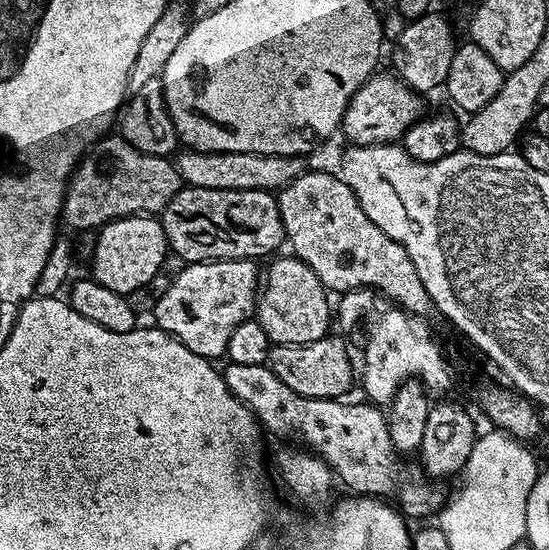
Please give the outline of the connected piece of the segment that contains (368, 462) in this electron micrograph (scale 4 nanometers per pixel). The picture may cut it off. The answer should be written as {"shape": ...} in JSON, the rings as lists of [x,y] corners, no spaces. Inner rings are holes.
{"shape":[[[228,363],[225,368],[223,368],[222,374],[226,381],[226,385],[230,389],[230,393],[234,397],[238,397],[238,401],[242,401],[250,408],[250,410],[252,410],[252,415],[256,419],[256,422],[260,424],[261,428],[263,428],[267,434],[269,431],[272,435],[281,435],[281,437],[284,438],[284,441],[300,441],[296,439],[304,438],[305,444],[303,443],[303,446],[307,448],[309,452],[319,455],[320,458],[332,468],[333,476],[335,476],[339,482],[341,479],[341,481],[344,482],[350,490],[352,490],[349,492],[351,492],[353,496],[388,497],[384,495],[392,495],[396,491],[397,501],[395,500],[395,502],[398,504],[399,510],[403,512],[409,520],[420,519],[423,515],[430,514],[431,511],[432,514],[439,512],[440,508],[444,506],[446,502],[446,495],[443,495],[443,493],[436,488],[439,486],[437,486],[435,482],[430,481],[428,476],[424,474],[423,470],[421,470],[419,466],[411,467],[411,465],[408,464],[408,461],[400,461],[404,463],[396,463],[396,459],[398,460],[398,453],[394,449],[394,445],[390,439],[390,429],[388,428],[388,420],[385,412],[381,410],[379,406],[373,405],[367,401],[361,401],[361,403],[344,403],[348,401],[341,401],[340,399],[311,399],[310,397],[302,397],[298,393],[294,393],[294,389],[290,389],[283,381],[278,381],[278,377],[273,373],[271,367],[267,365],[238,365],[237,363]]]}

